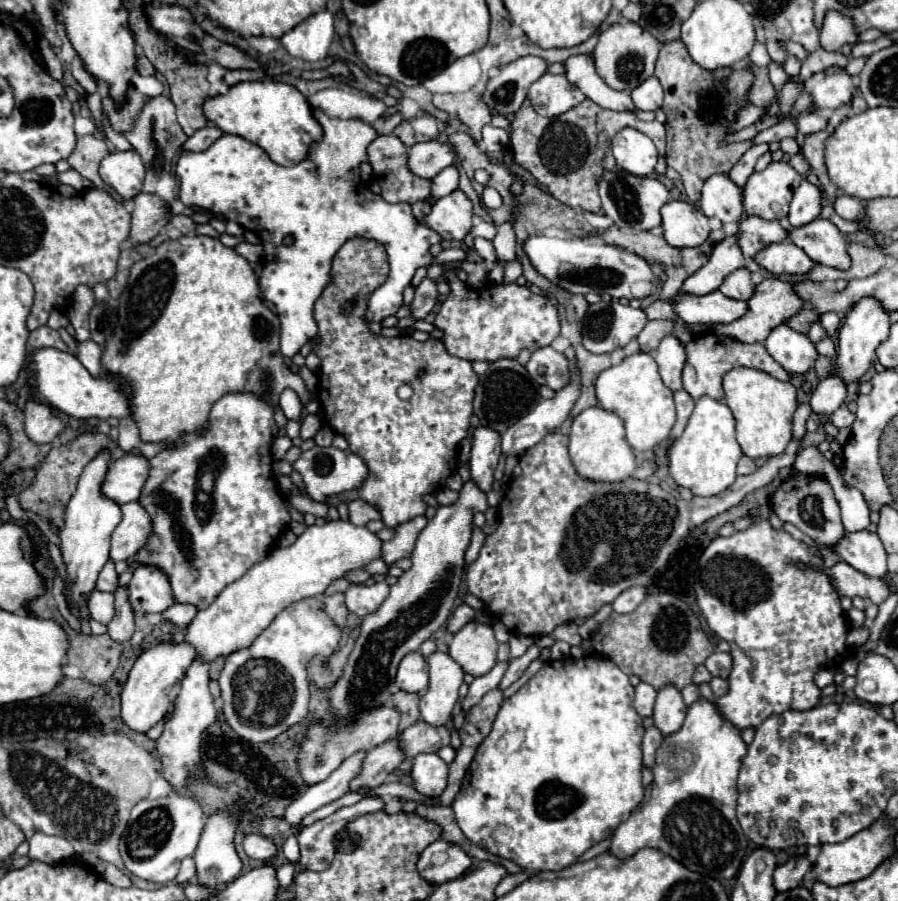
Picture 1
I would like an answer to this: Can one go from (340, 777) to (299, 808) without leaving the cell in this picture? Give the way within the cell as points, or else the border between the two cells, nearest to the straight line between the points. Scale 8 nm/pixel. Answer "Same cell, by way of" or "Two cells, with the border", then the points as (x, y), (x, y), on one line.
Same cell, by way of (319, 792)

